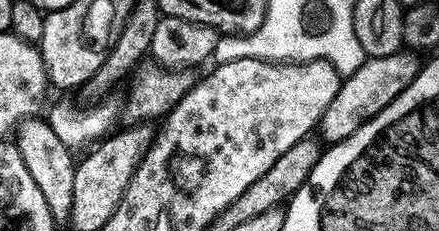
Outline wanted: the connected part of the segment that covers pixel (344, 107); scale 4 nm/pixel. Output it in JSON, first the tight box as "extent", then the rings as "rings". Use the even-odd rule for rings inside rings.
{"extent":[318,51,422,143],"rings":[[[399,51],[385,57],[368,57],[360,64],[358,71],[347,74],[340,82],[338,95],[334,95],[330,107],[326,107],[318,122],[318,133],[320,131],[321,135],[325,137],[325,142],[335,143],[346,139],[359,125],[365,125],[371,117],[382,112],[419,75],[422,68],[422,61],[419,61],[415,56],[417,54],[412,51]]]}

